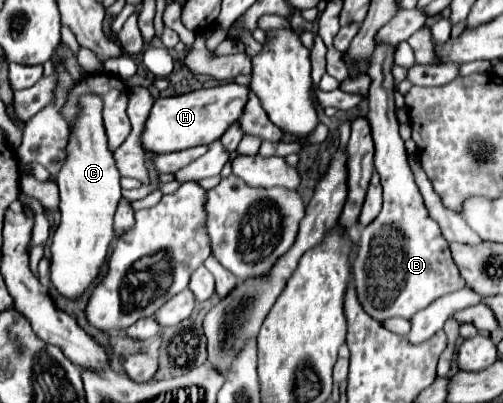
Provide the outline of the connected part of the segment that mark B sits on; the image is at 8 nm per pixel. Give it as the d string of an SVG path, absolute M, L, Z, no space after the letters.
M378 46L372 54L372 66L368 70L372 86L368 94L370 104L366 118L370 118L374 134L374 170L382 178L384 206L382 212L362 228L356 258L352 260L358 300L362 308L378 322L384 322L390 316L410 318L436 298L464 288L464 280L452 260L450 244L444 240L440 226L428 216L422 194L418 192L412 170L408 166L408 154L404 140L398 134L398 120L394 114L392 66L394 48Z

